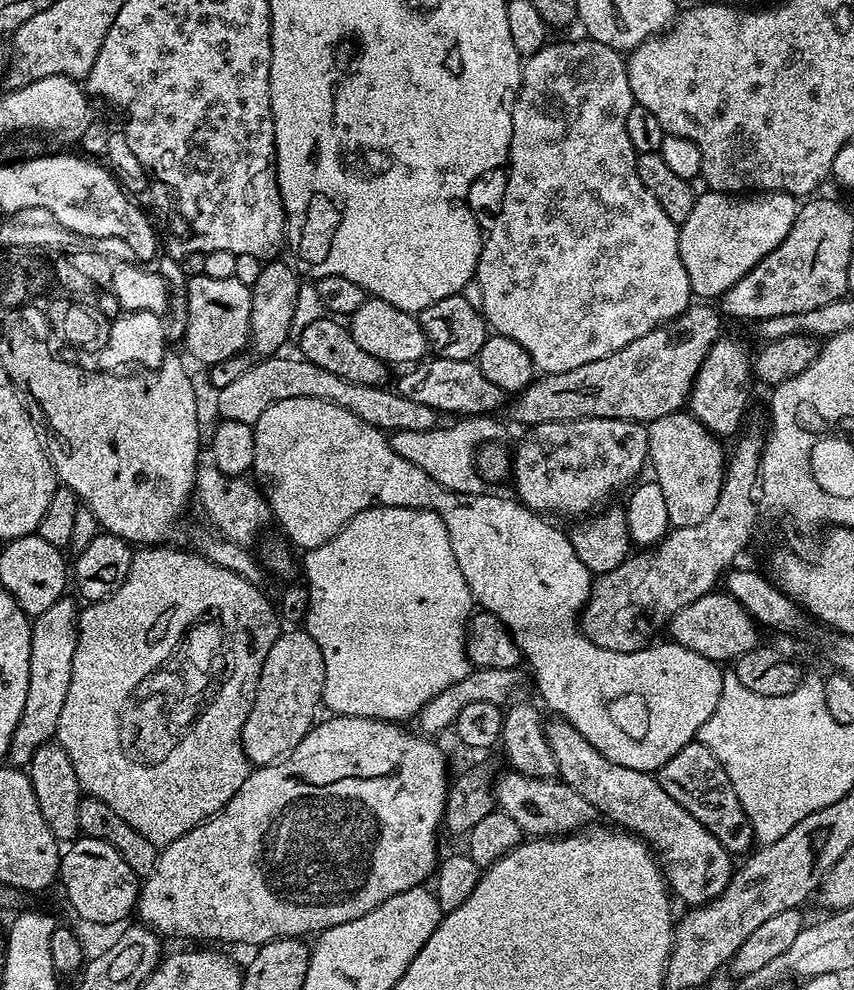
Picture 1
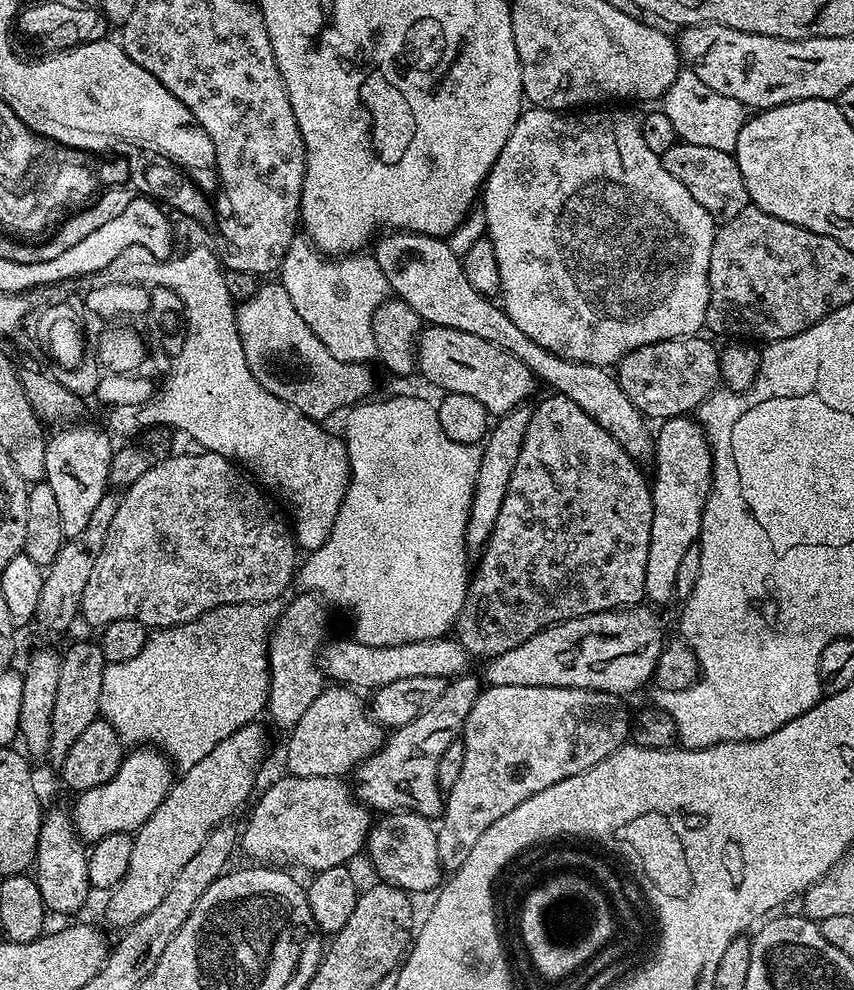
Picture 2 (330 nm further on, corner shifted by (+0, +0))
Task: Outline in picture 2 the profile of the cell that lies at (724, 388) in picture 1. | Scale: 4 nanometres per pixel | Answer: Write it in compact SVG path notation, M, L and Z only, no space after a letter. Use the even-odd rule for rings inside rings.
M691 415L675 416L663 421L659 428L654 436L656 477L653 475L650 480L652 525L644 587L645 597L652 599L653 605L664 604L676 596L678 566L686 550L699 541L706 498L712 493L712 447L699 419Z

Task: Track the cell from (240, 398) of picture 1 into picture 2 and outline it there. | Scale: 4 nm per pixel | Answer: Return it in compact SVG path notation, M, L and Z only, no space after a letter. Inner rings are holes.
M114 492L104 494L102 501L98 502L97 507L90 517L88 525L77 536L65 539L62 550L58 550L58 558L54 558L54 562L49 564L44 573L44 585L42 586L42 598L38 598L38 610L36 611L34 620L38 625L41 624L48 632L64 632L72 624L72 619L77 619L80 612L80 599L86 590L86 582L90 582L90 570L94 570L94 562L98 558L98 554L102 554L102 542L106 542L106 533L110 530L110 524L114 520L115 514L118 512L121 497Z

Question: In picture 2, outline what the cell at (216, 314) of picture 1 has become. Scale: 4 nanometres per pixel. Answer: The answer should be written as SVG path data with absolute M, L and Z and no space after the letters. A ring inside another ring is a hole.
M274 282L274 284L264 284L257 290L253 296L248 296L244 301L239 301L236 309L236 325L238 326L238 338L240 339L240 354L246 358L246 366L250 366L250 374L254 374L254 378L258 378L258 382L266 389L270 394L274 394L278 398L282 398L282 402L286 402L290 406L294 406L302 414L306 414L312 420L317 422L327 421L327 416L332 416L336 411L339 413L341 410L347 410L352 407L353 404L359 404L367 401L369 397L373 395L372 392L376 388L376 376L371 372L367 363L352 363L350 361L340 361L330 354L330 350L323 345L323 342L314 334L314 330L307 325L306 321L302 319L302 316L298 314L297 308L290 300L290 295L286 294L286 290L283 288L280 282Z

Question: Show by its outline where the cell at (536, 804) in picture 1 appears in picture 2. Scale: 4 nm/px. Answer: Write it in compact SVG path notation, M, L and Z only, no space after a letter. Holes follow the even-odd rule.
M284 774L260 796L256 805L251 805L252 813L248 816L248 825L242 828L238 844L249 856L249 861L260 866L291 866L293 869L305 868L308 874L330 870L330 866L347 865L354 856L365 849L368 834L374 822L371 811L357 803L351 787L344 785L339 776L311 776L302 778Z

